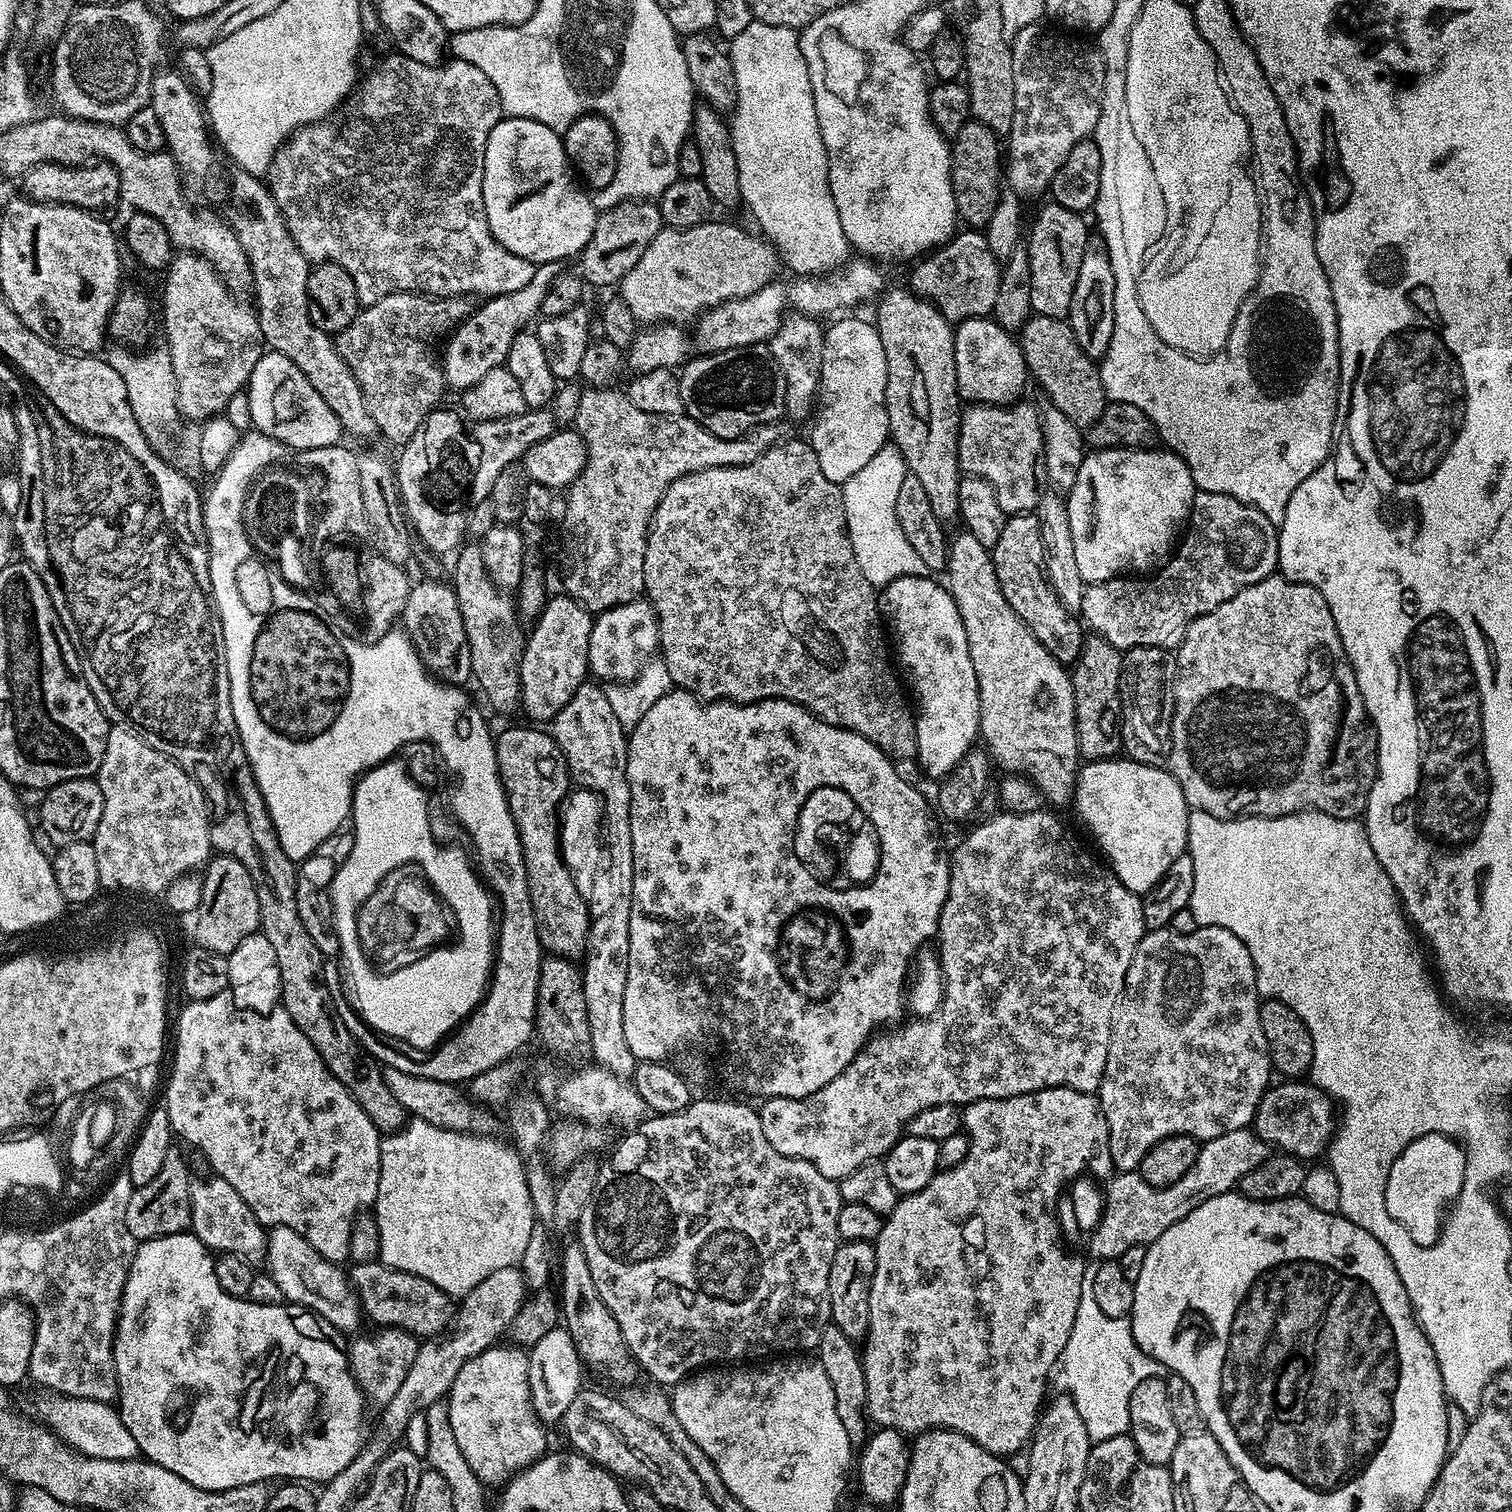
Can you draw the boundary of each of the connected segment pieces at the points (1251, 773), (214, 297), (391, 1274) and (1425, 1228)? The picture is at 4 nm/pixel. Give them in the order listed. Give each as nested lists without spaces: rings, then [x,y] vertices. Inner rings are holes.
[[[1279,574],[1267,576],[1262,582],[1254,582],[1238,590],[1238,594],[1222,602],[1222,606],[1210,610],[1210,614],[1202,614],[1197,620],[1190,622],[1174,655],[1176,705],[1172,715],[1172,749],[1166,768],[1182,786],[1182,794],[1189,809],[1221,818],[1288,816],[1291,812],[1315,810],[1334,818],[1354,820],[1363,813],[1376,777],[1376,729],[1368,719],[1362,694],[1358,690],[1358,678],[1342,646],[1338,626],[1334,626],[1334,614],[1330,614],[1330,606],[1317,588],[1288,580]]]
[[[180,252],[179,254],[173,255],[172,263],[168,265],[166,271],[163,273],[162,279],[164,279],[164,336],[168,339],[166,341],[166,347],[170,354],[170,362],[174,366],[180,414],[185,421],[190,422],[190,420],[196,420],[195,422],[203,422],[211,416],[223,413],[226,402],[230,402],[230,398],[234,394],[245,391],[248,379],[258,362],[258,358],[264,355],[266,351],[264,335],[260,329],[260,319],[256,316],[255,307],[249,301],[247,304],[246,301],[239,300],[236,297],[239,295],[234,294],[233,289],[229,288],[221,280],[220,275],[210,266],[210,262],[206,262],[200,256],[196,255],[195,252]]]
[[[379,1259],[364,1260],[350,1268],[350,1283],[360,1300],[363,1315],[373,1320],[373,1325],[404,1328],[417,1338],[438,1335],[453,1320],[457,1305],[453,1297],[446,1295],[434,1282],[418,1278],[418,1274],[406,1274],[406,1270],[394,1270],[381,1264]]]
[[[1422,1132],[1421,1136],[1414,1138],[1409,1145],[1400,1148],[1400,1152],[1392,1157],[1390,1162],[1390,1174],[1387,1175],[1385,1185],[1385,1202],[1389,1213],[1393,1215],[1396,1222],[1400,1222],[1403,1228],[1408,1230],[1410,1238],[1418,1245],[1430,1248],[1441,1236],[1444,1223],[1445,1210],[1459,1197],[1464,1184],[1464,1172],[1453,1172],[1450,1168],[1453,1161],[1466,1166],[1466,1156],[1463,1144],[1450,1135],[1440,1133]],[[1456,1149],[1457,1155],[1453,1156],[1451,1150]]]

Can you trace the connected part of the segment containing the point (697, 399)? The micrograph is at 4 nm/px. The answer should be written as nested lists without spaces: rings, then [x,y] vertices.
[[[751,344],[741,348],[731,348],[721,352],[710,352],[697,355],[683,365],[679,373],[680,393],[684,403],[684,412],[692,420],[696,420],[710,434],[718,434],[718,438],[729,440],[746,434],[759,424],[777,423],[785,415],[784,399],[786,398],[786,382],[778,362],[772,357],[771,347],[764,344]]]

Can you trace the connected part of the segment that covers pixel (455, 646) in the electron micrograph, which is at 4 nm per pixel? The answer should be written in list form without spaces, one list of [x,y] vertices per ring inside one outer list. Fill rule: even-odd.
[[[420,580],[416,584],[415,581],[408,590],[406,606],[402,613],[402,628],[418,655],[426,654],[424,667],[429,672],[442,670],[442,674],[448,674],[450,678],[445,678],[446,684],[464,686],[472,680],[468,639],[464,636],[462,614],[456,605],[456,591],[451,583]]]

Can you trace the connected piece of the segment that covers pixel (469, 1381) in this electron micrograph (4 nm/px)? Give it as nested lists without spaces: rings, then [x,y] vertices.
[[[493,1346],[476,1357],[471,1357],[468,1364],[462,1366],[446,1397],[450,1426],[453,1427],[455,1441],[465,1455],[466,1462],[470,1464],[470,1469],[485,1486],[507,1484],[516,1473],[528,1468],[550,1448],[548,1436],[544,1433],[545,1425],[537,1418],[530,1398],[528,1352],[519,1346],[500,1347]]]

